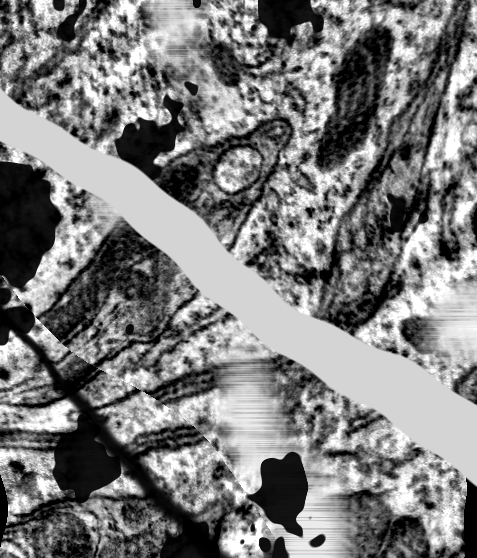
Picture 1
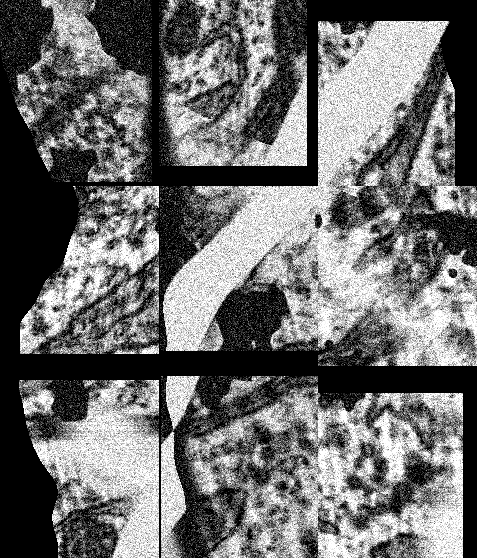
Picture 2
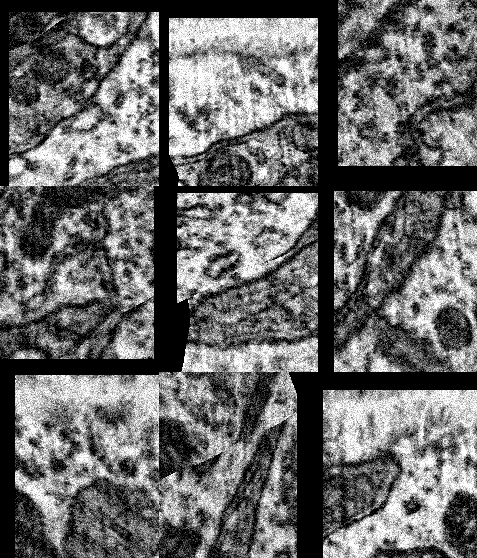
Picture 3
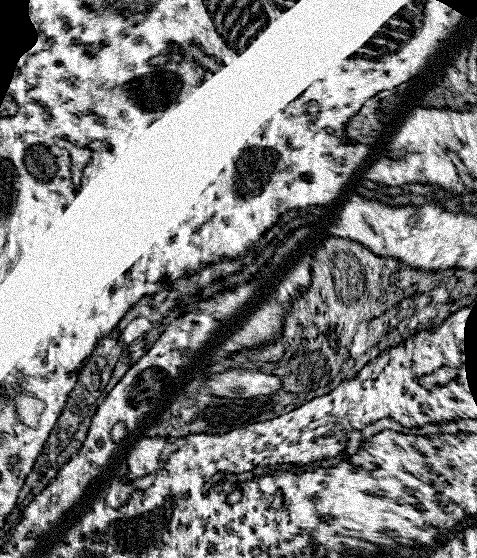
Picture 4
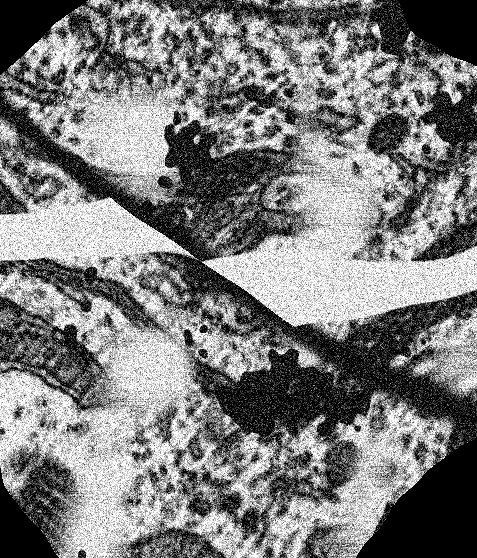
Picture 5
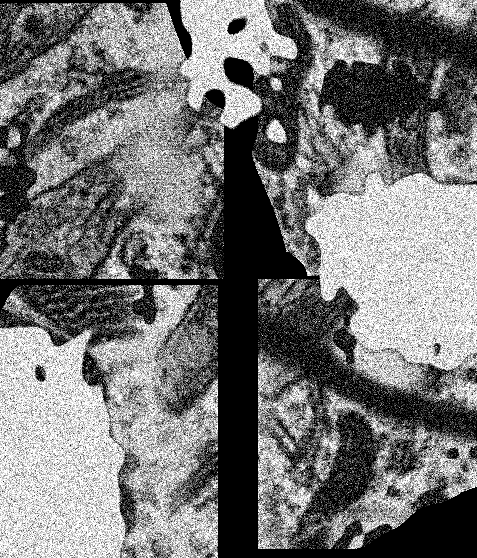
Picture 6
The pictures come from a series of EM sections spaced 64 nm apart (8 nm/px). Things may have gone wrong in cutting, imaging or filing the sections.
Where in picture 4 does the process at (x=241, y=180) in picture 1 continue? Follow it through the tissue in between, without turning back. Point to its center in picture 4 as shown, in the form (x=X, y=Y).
(x=243, y=383)

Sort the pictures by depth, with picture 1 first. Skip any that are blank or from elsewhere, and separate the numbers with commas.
1, 5, 2, 3, 6, 4

